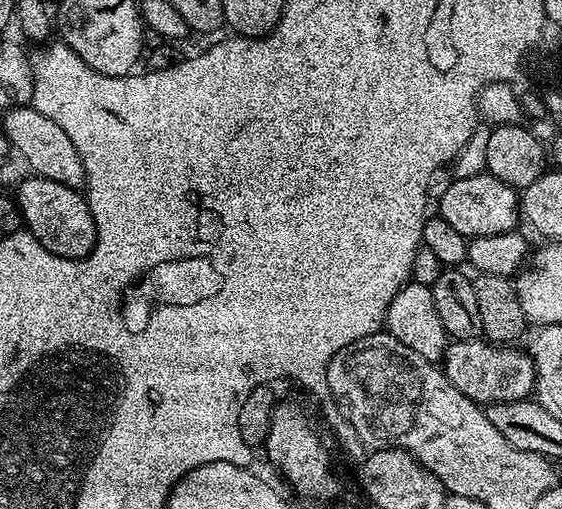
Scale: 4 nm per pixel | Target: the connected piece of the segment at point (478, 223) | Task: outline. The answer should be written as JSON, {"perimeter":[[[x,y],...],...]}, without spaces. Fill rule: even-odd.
{"perimeter":[[[481,172],[472,178],[451,179],[450,185],[442,192],[438,200],[437,215],[441,216],[452,230],[461,236],[499,236],[505,232],[515,231],[520,224],[520,196],[512,186],[500,182],[500,178]]]}

